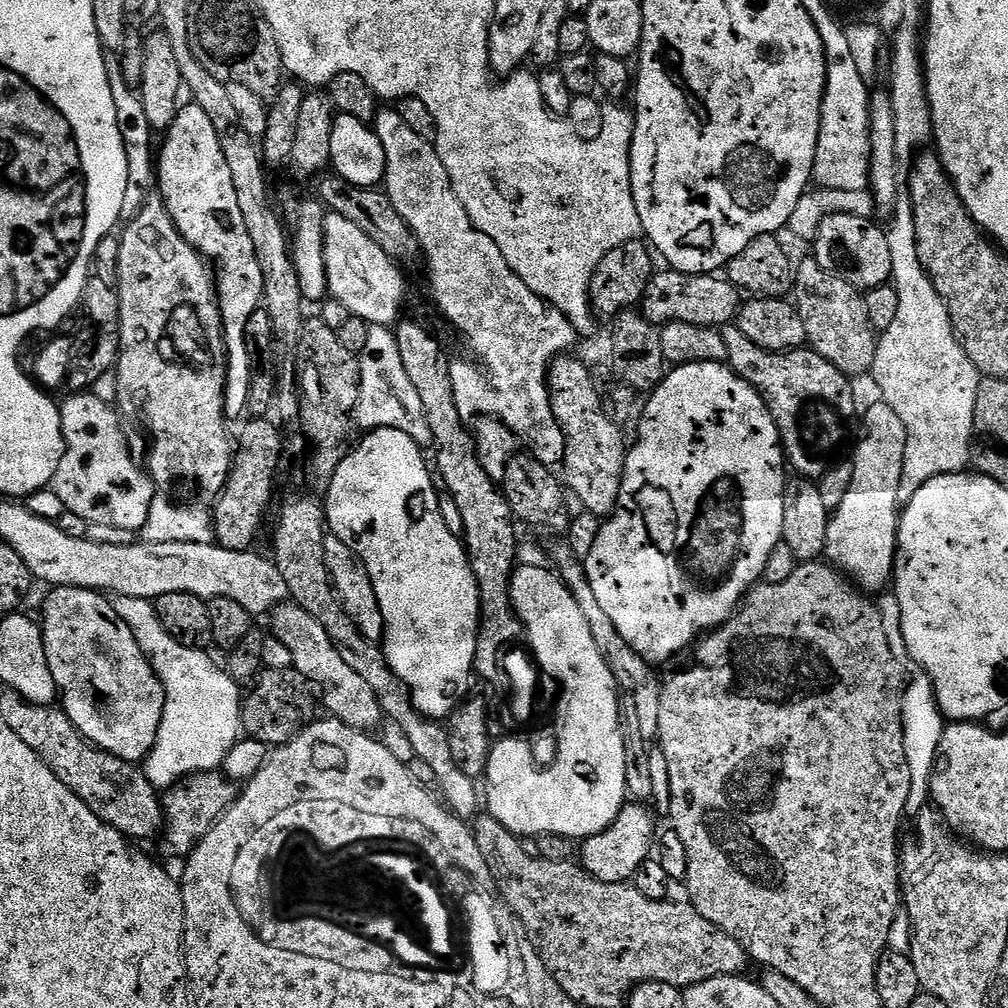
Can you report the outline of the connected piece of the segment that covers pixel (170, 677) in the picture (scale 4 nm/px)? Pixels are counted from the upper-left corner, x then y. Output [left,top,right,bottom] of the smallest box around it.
[112,596,242,790]

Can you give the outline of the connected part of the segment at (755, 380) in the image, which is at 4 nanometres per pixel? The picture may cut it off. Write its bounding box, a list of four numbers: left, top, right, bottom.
[722,323,858,481]

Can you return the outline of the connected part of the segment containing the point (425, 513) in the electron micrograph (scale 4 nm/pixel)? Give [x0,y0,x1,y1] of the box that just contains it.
[326,429,482,722]

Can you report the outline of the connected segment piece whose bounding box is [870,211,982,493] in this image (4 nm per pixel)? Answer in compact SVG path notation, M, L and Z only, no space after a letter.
M911 211L895 213L896 221L890 227L890 250L892 251L892 280L898 290L898 318L894 326L879 337L874 366L870 373L880 387L879 399L902 418L908 435L906 458L904 459L903 487L914 493L926 482L939 476L954 476L969 467L974 456L972 432L977 431L976 403L980 394L982 377L980 371L970 362L956 328L952 324L952 315L948 312L946 302L934 282L920 264L920 255L916 252L916 225Z

